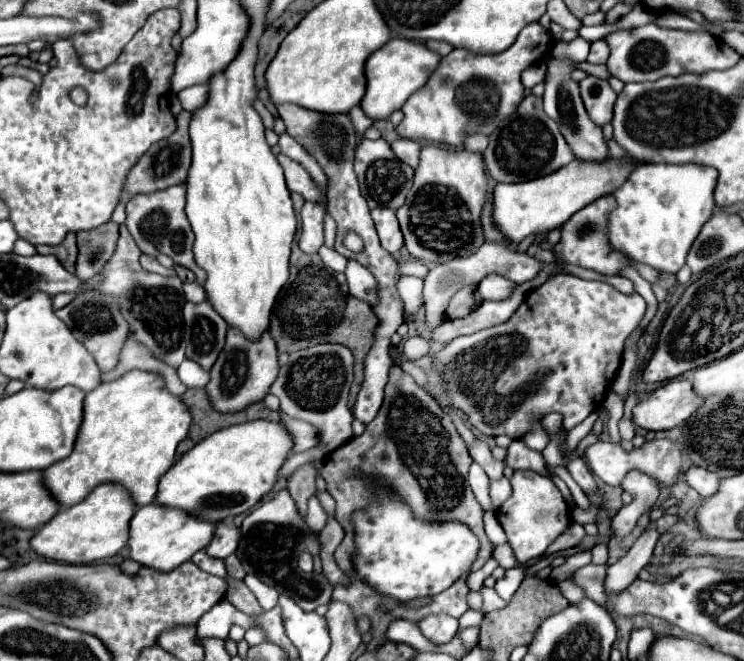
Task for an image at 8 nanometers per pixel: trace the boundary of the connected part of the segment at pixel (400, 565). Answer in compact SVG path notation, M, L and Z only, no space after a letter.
M373 483L377 503L369 505L363 513L353 515L355 527L355 571L379 593L411 601L419 597L433 597L461 573L465 573L477 557L479 541L473 531L461 523L425 523L417 521L405 503L401 503L387 487Z

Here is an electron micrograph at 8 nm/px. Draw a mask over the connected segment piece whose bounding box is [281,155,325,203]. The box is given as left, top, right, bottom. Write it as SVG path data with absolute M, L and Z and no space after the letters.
M281 155L281 167L285 171L285 179L287 179L287 187L299 195L303 195L305 201L313 201L313 203L323 203L325 201L325 193L323 189L311 179L311 175L303 169L301 163Z

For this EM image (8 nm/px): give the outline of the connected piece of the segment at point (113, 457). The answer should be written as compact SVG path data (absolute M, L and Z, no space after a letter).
M131 369L129 373L123 373L123 377L119 377L117 381L101 383L97 389L87 393L85 417L75 449L67 459L57 461L55 465L43 471L45 485L63 507L71 507L83 501L97 485L109 481L123 483L129 489L129 493L135 497L135 503L139 507L149 505L155 501L159 479L173 465L175 449L187 437L189 425L191 425L191 413L187 405L181 401L181 397L167 391L165 381L159 373Z

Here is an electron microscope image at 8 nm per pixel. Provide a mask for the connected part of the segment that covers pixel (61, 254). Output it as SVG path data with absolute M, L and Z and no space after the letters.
M69 233L61 245L55 245L55 247L39 245L37 251L39 251L39 253L47 253L47 255L55 255L55 257L61 261L61 265L63 265L69 273L73 273L73 265L75 265L75 259L77 259L75 233Z

